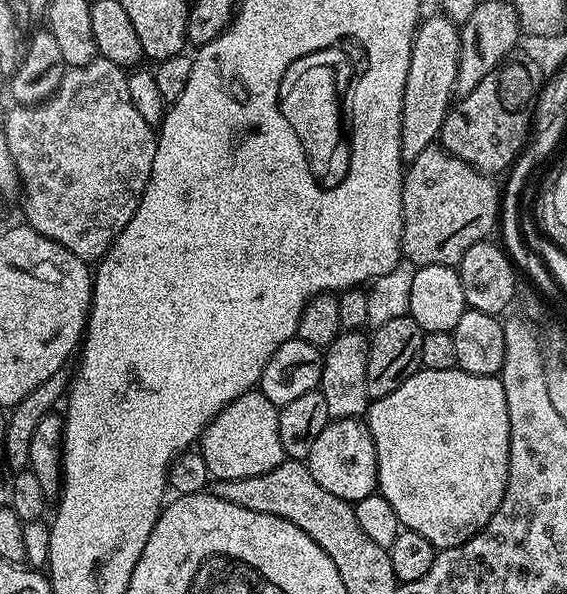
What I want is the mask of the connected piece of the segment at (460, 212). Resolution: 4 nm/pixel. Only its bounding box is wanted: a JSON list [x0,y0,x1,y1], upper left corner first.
[402,146,500,268]

